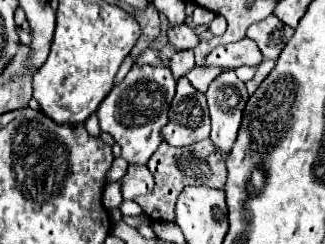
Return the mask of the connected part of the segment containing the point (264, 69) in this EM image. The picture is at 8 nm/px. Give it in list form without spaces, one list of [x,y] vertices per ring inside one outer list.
[[[263,60],[259,66],[257,66],[257,74],[247,82],[247,92],[255,92],[255,88],[259,88],[259,84],[271,74],[271,70],[275,68],[275,62],[273,60]]]

